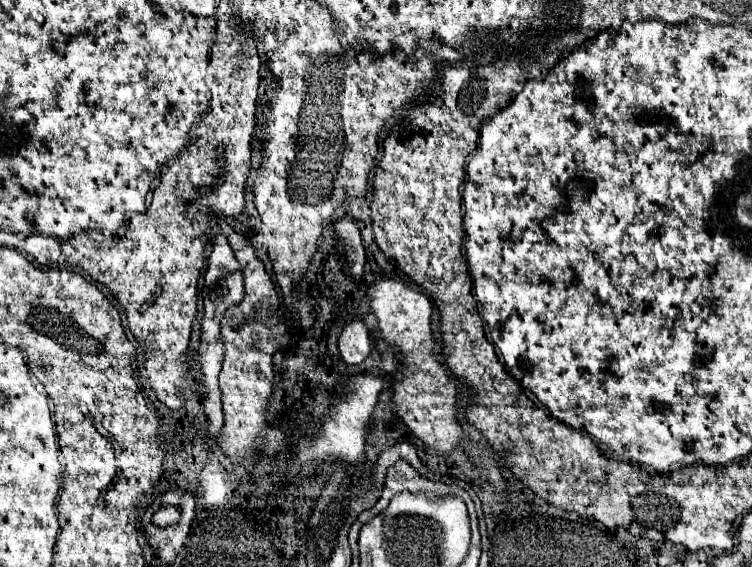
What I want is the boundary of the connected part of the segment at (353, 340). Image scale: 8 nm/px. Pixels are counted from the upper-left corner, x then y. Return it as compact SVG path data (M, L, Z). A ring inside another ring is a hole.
M354 316L352 322L342 328L338 348L346 364L360 364L370 354L370 332L360 316Z

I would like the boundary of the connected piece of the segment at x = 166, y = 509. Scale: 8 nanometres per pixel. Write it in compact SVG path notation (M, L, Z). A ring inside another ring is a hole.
M162 506L152 514L152 524L156 524L158 528L162 526L168 528L168 524L176 524L178 520L180 520L180 510L176 506Z

